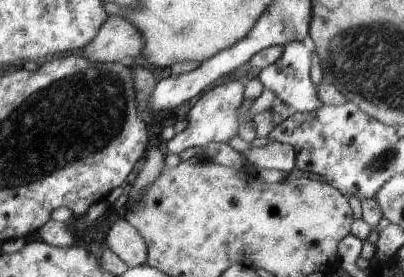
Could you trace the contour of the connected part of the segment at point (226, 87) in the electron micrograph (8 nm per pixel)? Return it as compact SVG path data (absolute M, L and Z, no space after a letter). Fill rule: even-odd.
M228 81L206 91L199 101L196 101L195 106L193 105L192 109L188 111L188 127L165 143L167 153L181 155L190 147L199 146L204 149L212 141L226 143L232 137L236 137L238 127L240 127L238 109L243 101L245 86L242 81Z

